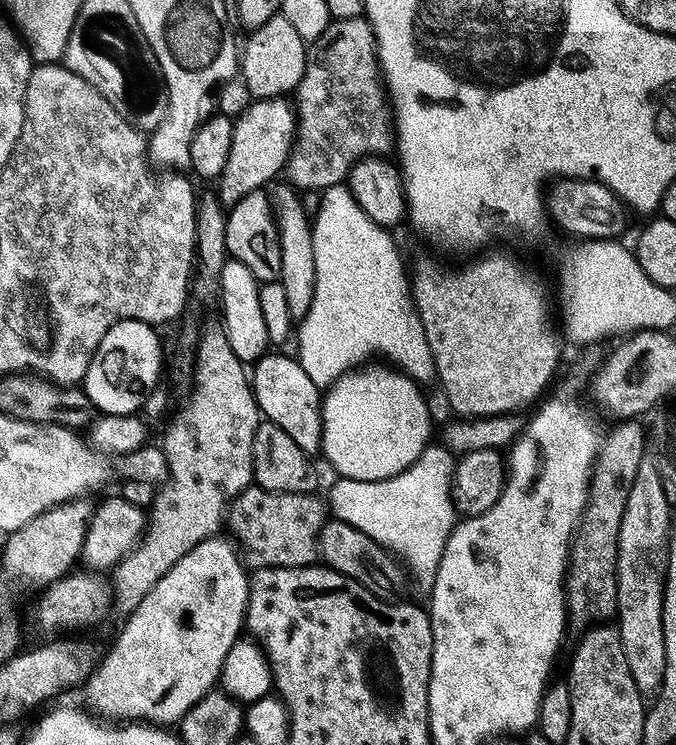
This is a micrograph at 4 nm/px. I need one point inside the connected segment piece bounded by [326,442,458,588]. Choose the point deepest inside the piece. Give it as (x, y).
(411, 515)

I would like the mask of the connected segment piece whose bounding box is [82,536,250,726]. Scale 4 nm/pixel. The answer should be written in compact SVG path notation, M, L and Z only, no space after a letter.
M215 536L206 539L190 550L166 574L162 574L162 578L158 578L154 590L150 590L150 594L146 594L146 598L142 598L142 602L138 602L136 609L127 613L125 620L128 621L125 622L124 629L117 634L116 641L112 644L112 649L105 656L103 653L102 659L82 685L85 700L83 703L89 713L95 714L108 722L147 722L152 726L172 726L187 714L190 706L194 706L206 693L213 691L217 687L220 671L222 670L222 662L226 662L226 654L230 654L230 646L234 646L242 636L244 615L248 609L248 582L250 579L237 547L227 537L225 539L222 537Z

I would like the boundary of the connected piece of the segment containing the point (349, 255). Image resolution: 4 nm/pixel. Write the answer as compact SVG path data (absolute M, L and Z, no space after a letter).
M345 185L325 189L321 195L320 208L312 218L314 299L296 330L299 342L296 356L303 370L317 387L326 388L347 371L365 363L368 354L378 352L389 356L389 361L417 384L427 386L430 382L435 383L433 352L429 350L425 327L412 301L408 270L404 268L392 234L367 217Z

